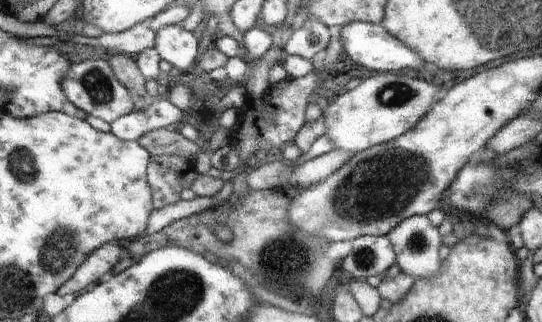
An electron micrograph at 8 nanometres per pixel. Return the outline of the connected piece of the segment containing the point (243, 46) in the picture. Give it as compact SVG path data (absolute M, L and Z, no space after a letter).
M254 27L248 29L242 41L234 40L229 35L213 37L212 47L217 48L228 57L242 58L249 65L255 64L272 46L270 29Z

